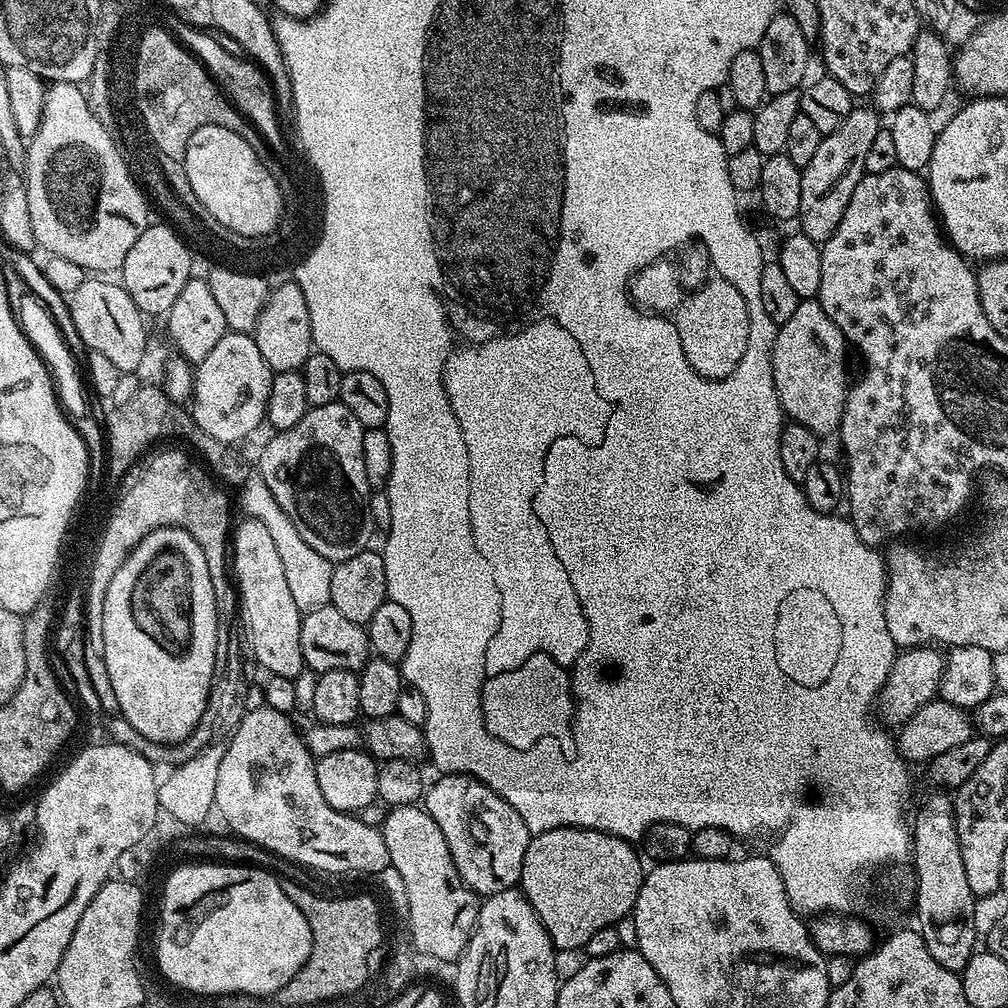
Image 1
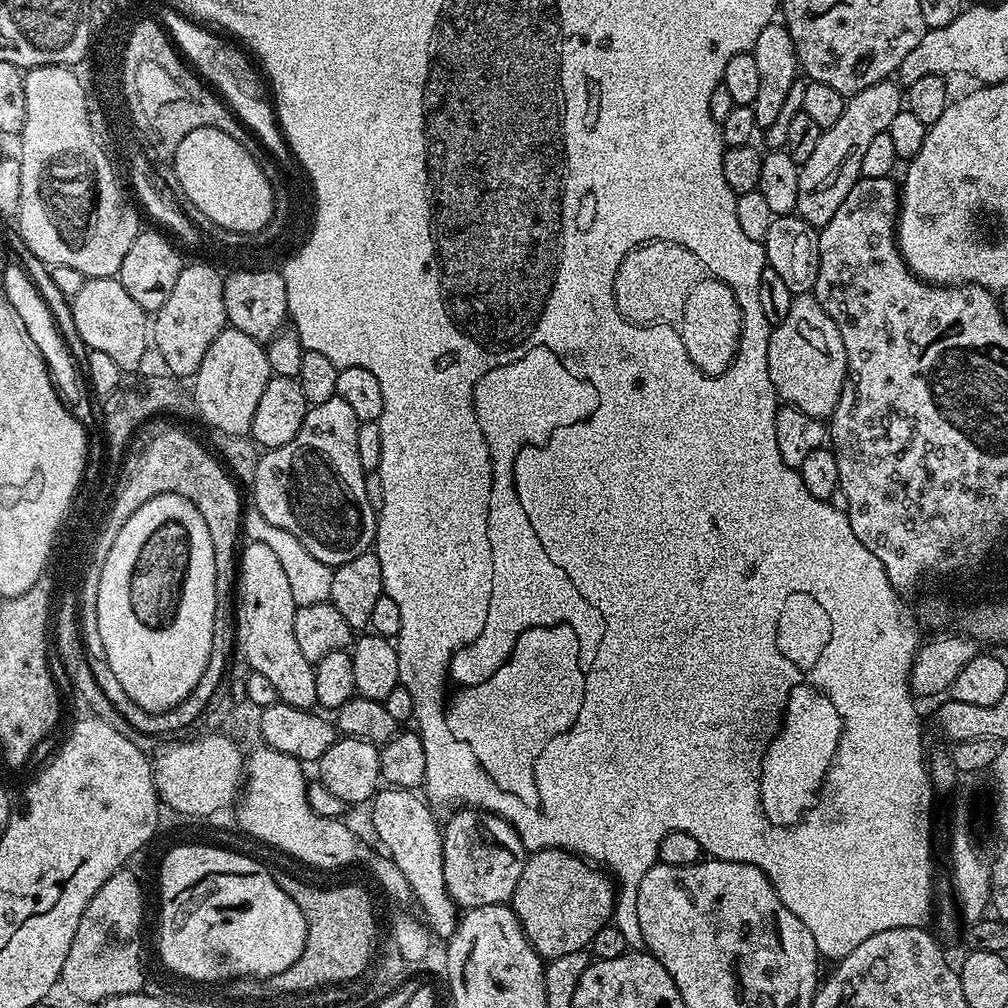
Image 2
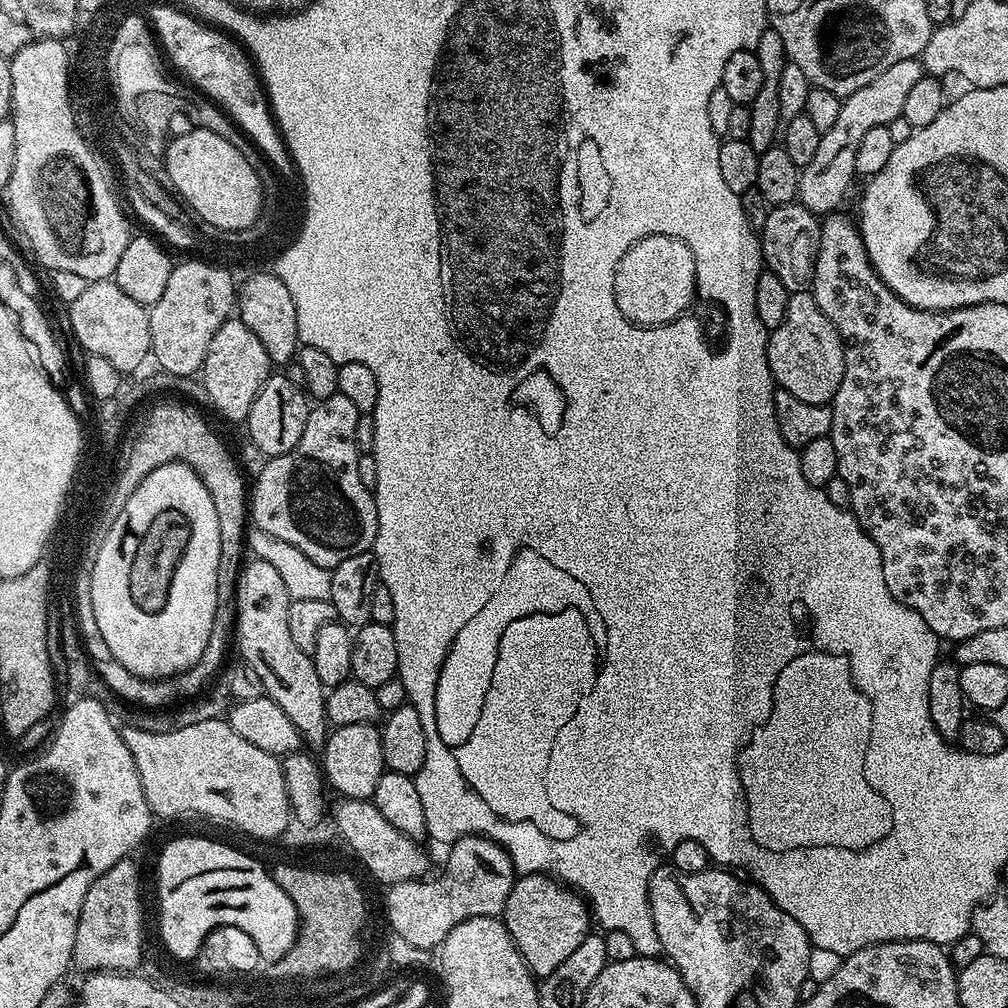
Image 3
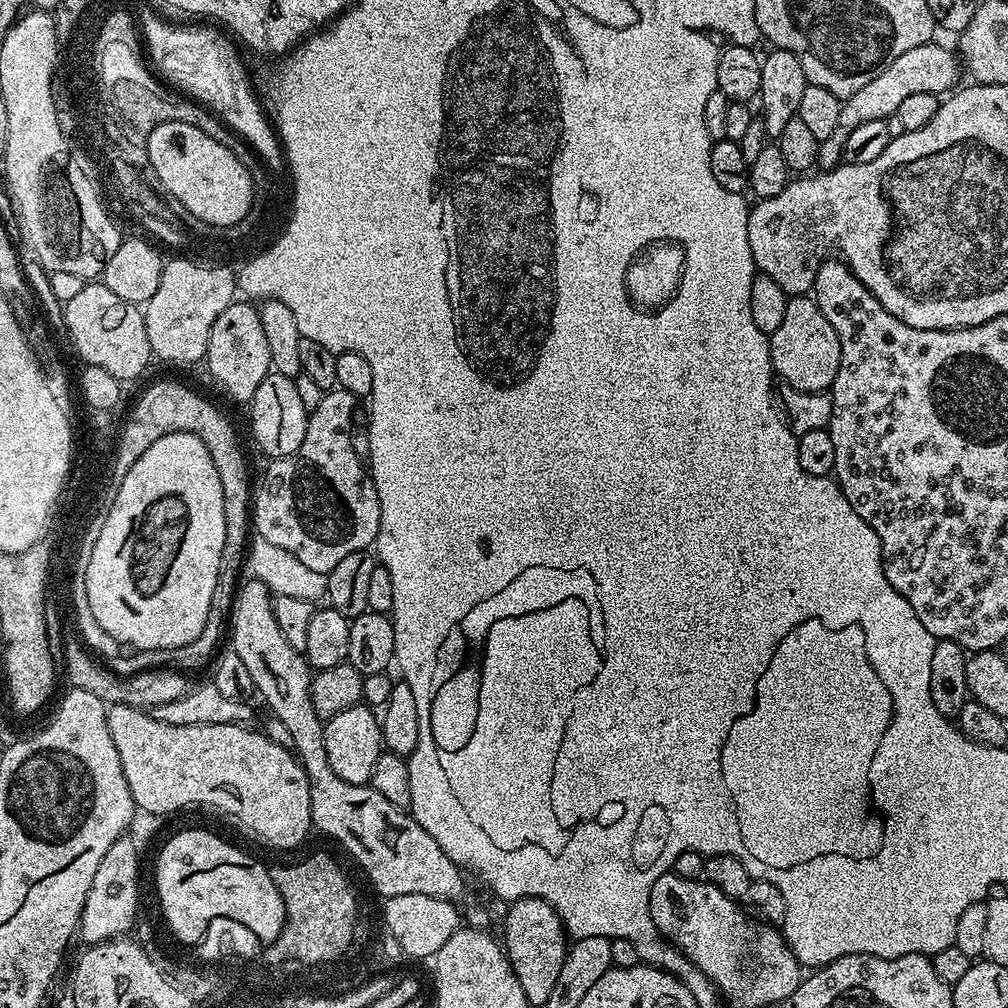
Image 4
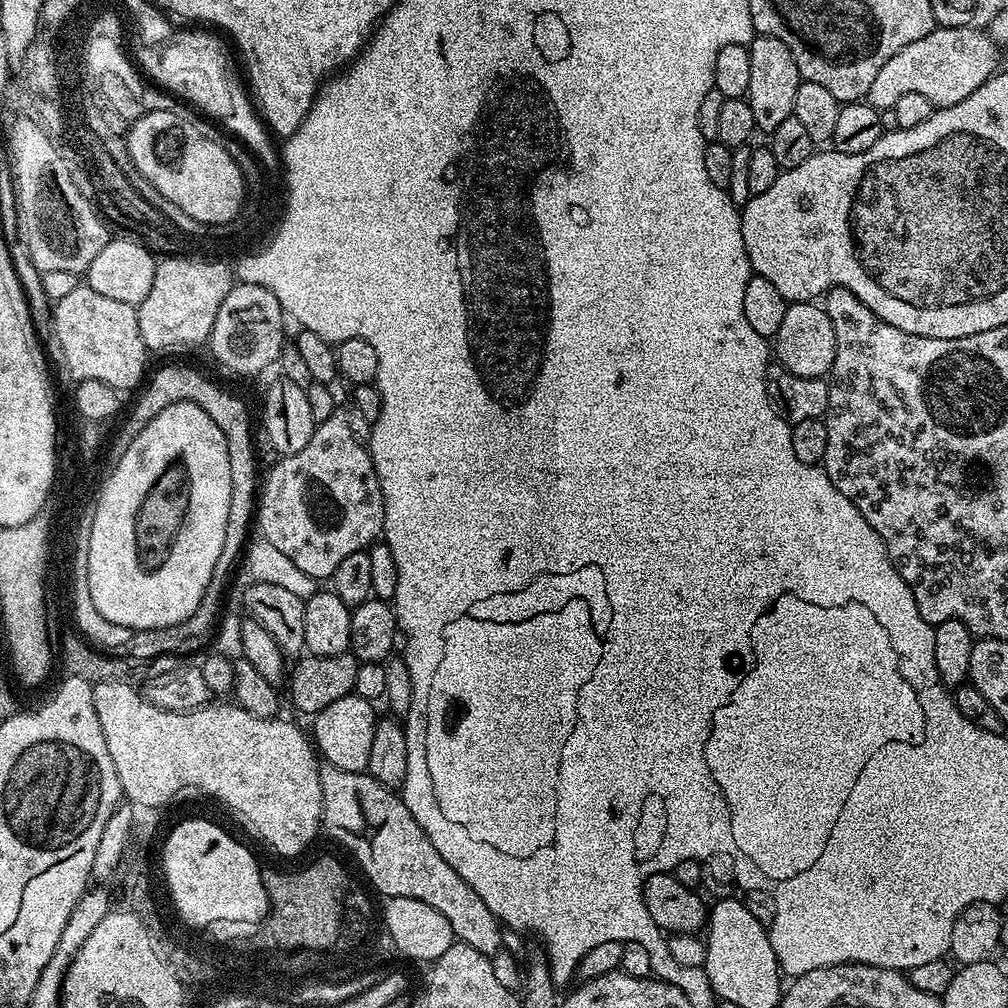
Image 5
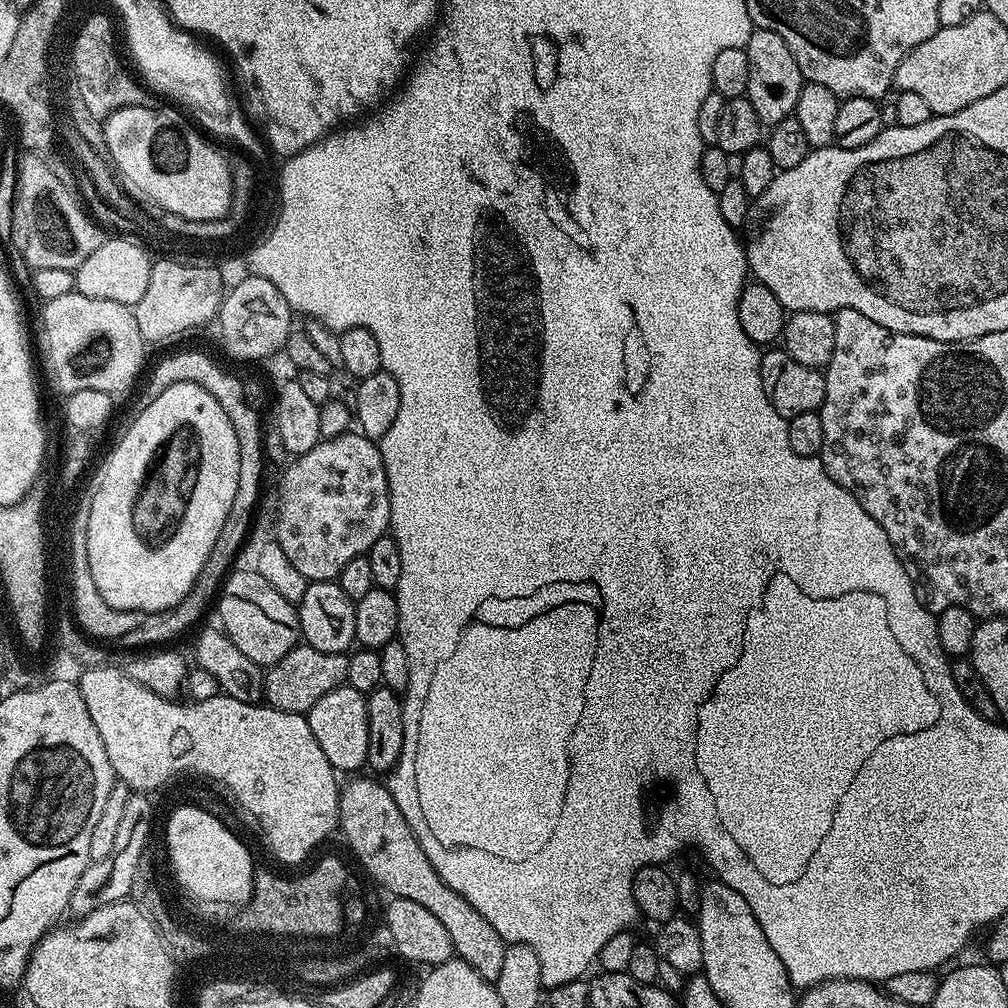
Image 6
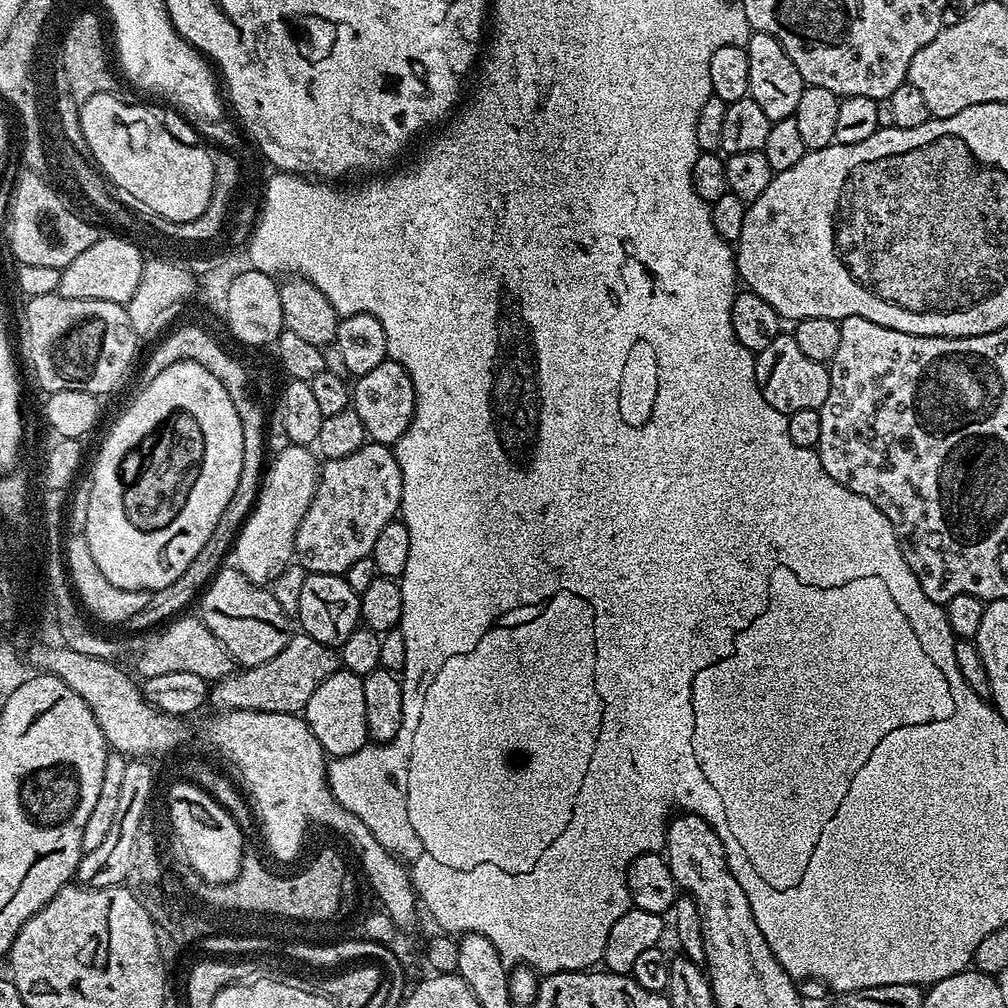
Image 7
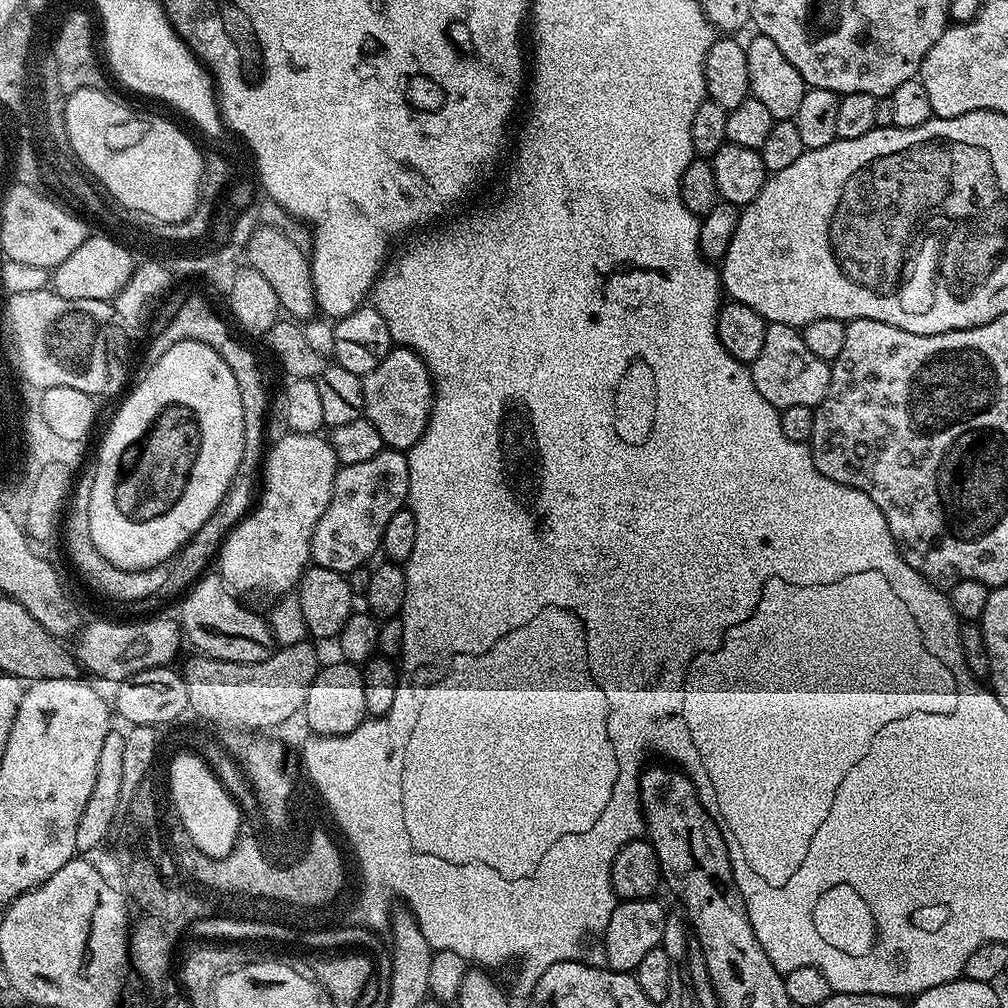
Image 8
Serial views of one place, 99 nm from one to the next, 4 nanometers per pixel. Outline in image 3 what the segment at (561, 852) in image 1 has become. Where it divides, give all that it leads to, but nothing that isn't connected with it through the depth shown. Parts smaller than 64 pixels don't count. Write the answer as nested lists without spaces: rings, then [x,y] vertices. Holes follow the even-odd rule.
[[[524,874],[513,883],[502,919],[518,954],[533,976],[554,974],[558,966],[590,934],[590,909],[579,892],[543,874]]]

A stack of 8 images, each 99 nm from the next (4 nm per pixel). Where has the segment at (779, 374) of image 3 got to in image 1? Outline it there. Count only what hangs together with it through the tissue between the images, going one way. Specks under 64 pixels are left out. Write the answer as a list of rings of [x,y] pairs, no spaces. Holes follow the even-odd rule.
[[[816,298],[801,299],[794,314],[776,329],[772,369],[780,409],[791,423],[806,426],[806,430],[821,438],[827,438],[831,432],[833,435],[842,422],[850,387],[844,348],[843,334],[830,322]]]

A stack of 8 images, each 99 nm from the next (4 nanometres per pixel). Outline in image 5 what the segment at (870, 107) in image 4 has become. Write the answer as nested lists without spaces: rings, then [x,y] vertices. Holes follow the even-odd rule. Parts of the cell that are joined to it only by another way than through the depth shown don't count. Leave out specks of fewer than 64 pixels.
[[[976,26],[967,28],[933,28],[926,38],[910,42],[878,70],[866,97],[873,108],[893,107],[902,94],[923,94],[936,108],[949,108],[974,94],[990,77],[996,75],[998,45],[987,31],[979,32]]]

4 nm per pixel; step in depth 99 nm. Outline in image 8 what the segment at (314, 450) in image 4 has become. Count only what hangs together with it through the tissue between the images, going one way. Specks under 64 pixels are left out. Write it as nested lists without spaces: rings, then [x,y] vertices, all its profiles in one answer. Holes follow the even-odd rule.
[[[385,450],[374,454],[374,458],[369,458],[367,462],[343,465],[334,478],[330,506],[326,506],[322,518],[318,518],[318,526],[314,526],[311,563],[317,568],[345,574],[355,568],[365,567],[369,563],[368,559],[380,552],[382,530],[386,530],[386,522],[390,522],[390,518],[394,518],[394,514],[405,507],[409,482],[408,458],[403,451]]]

